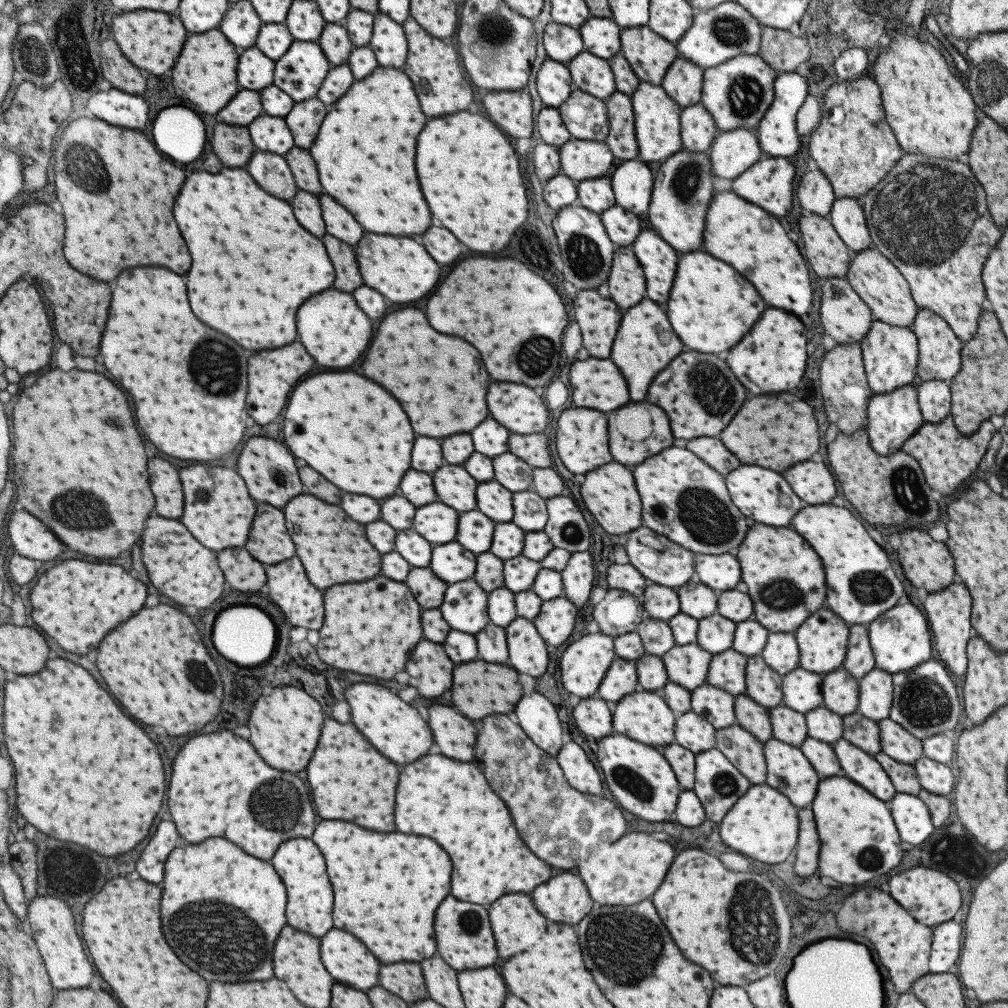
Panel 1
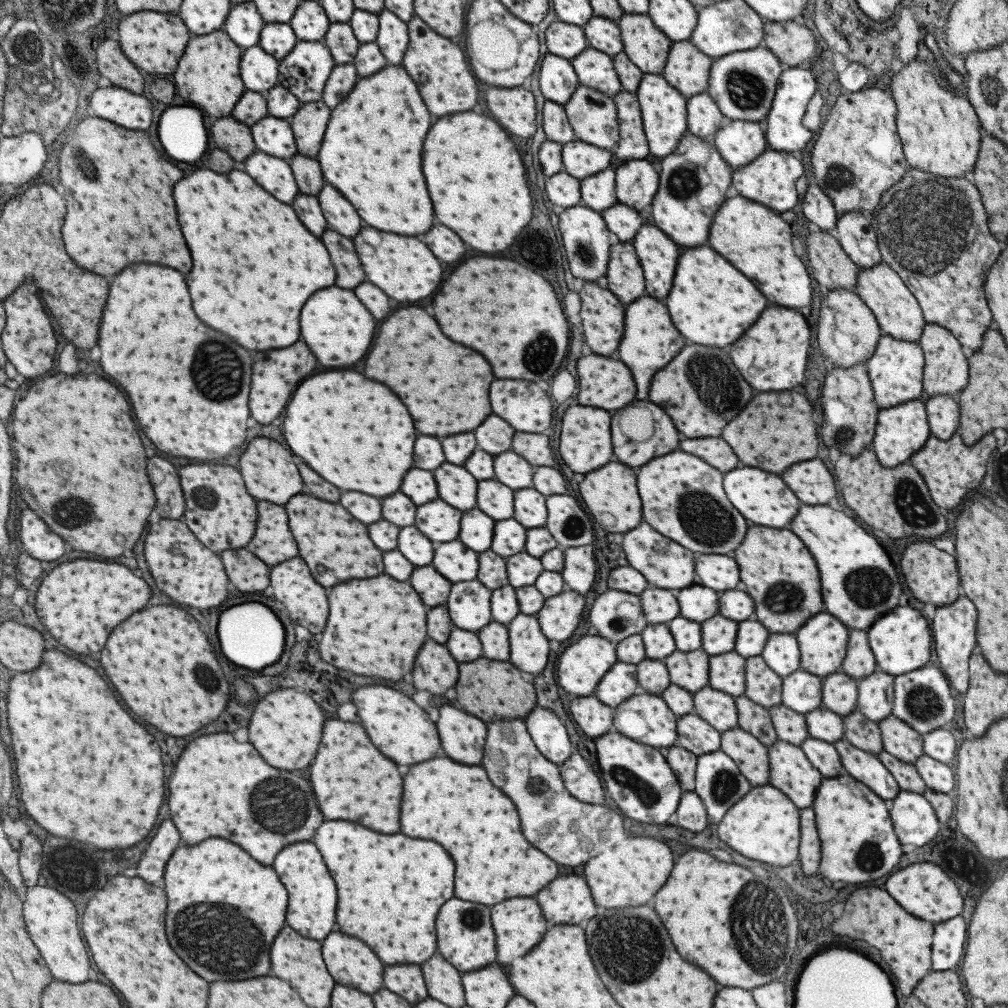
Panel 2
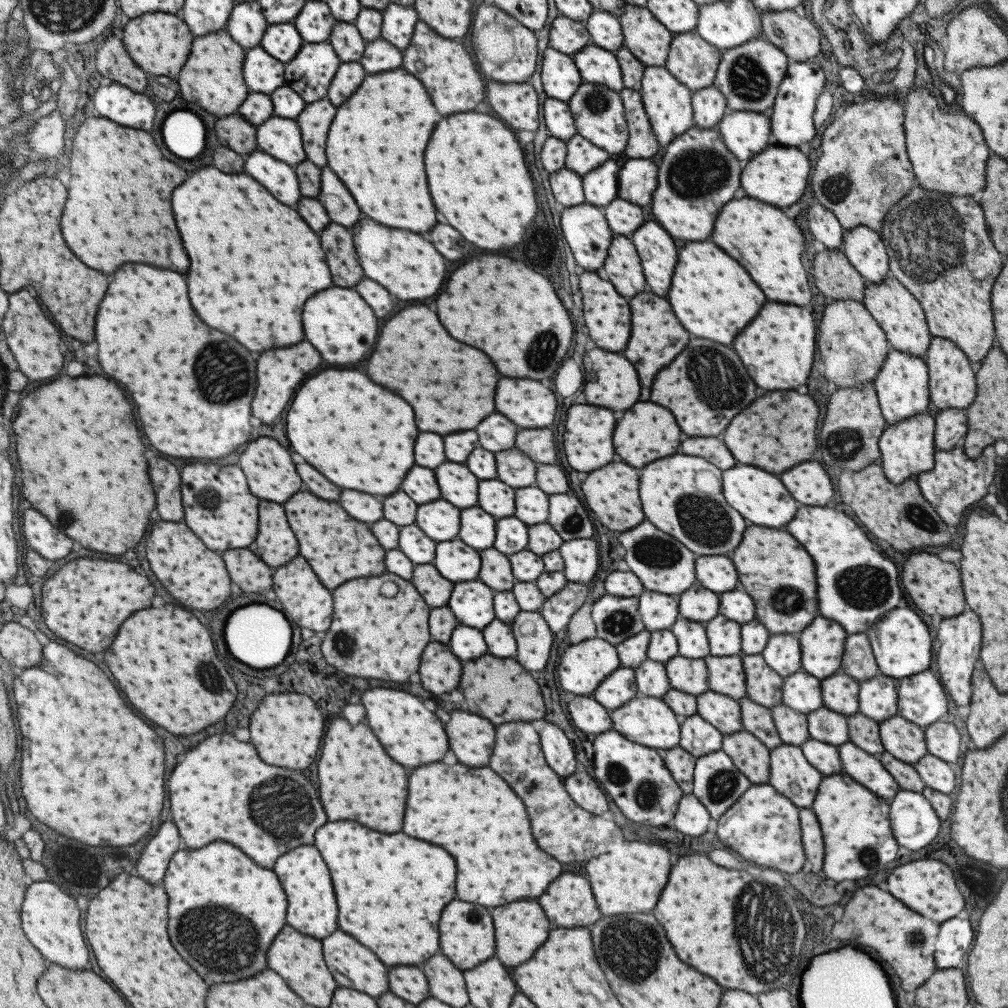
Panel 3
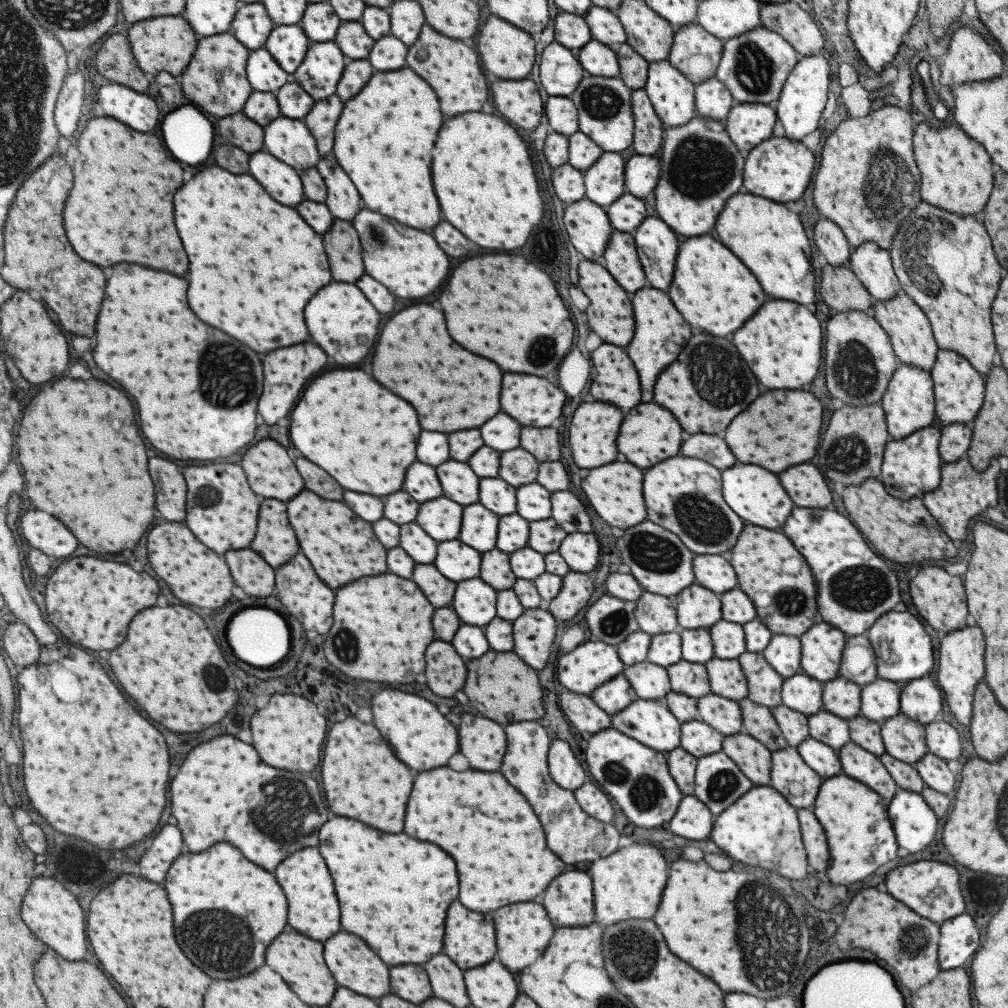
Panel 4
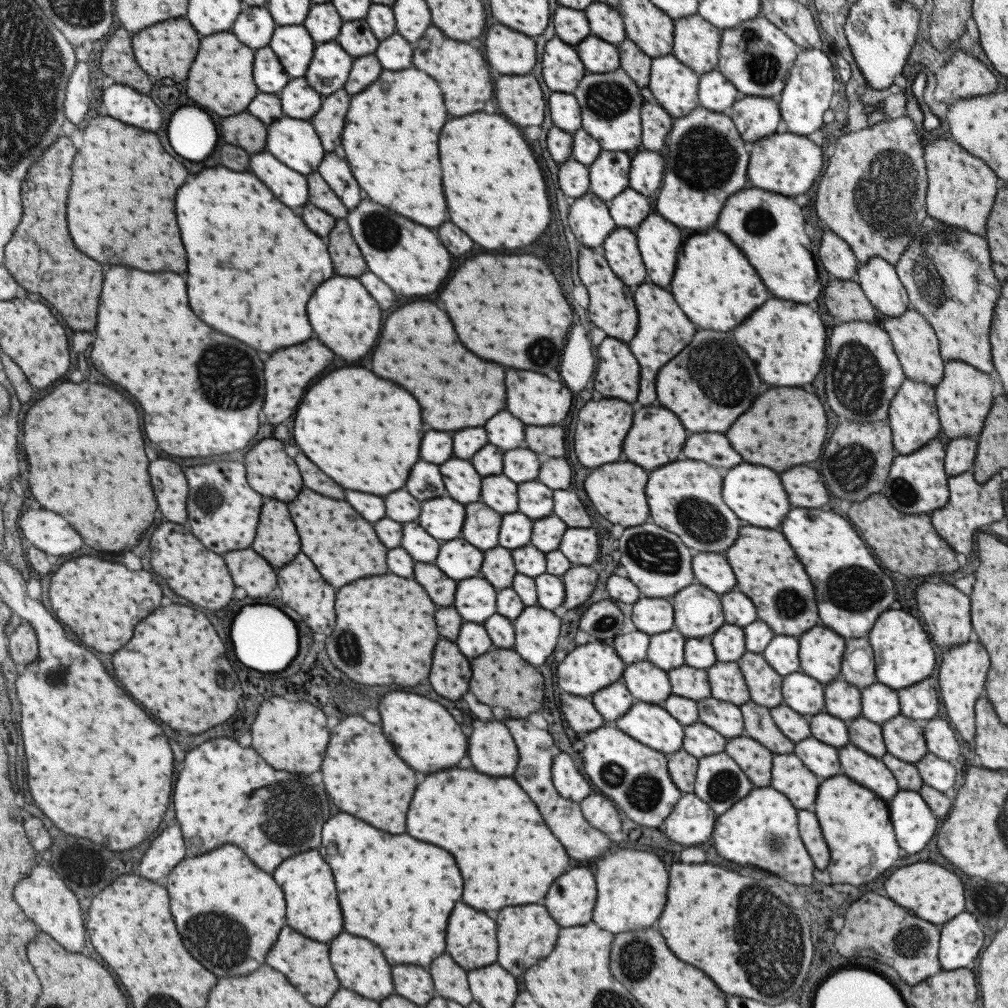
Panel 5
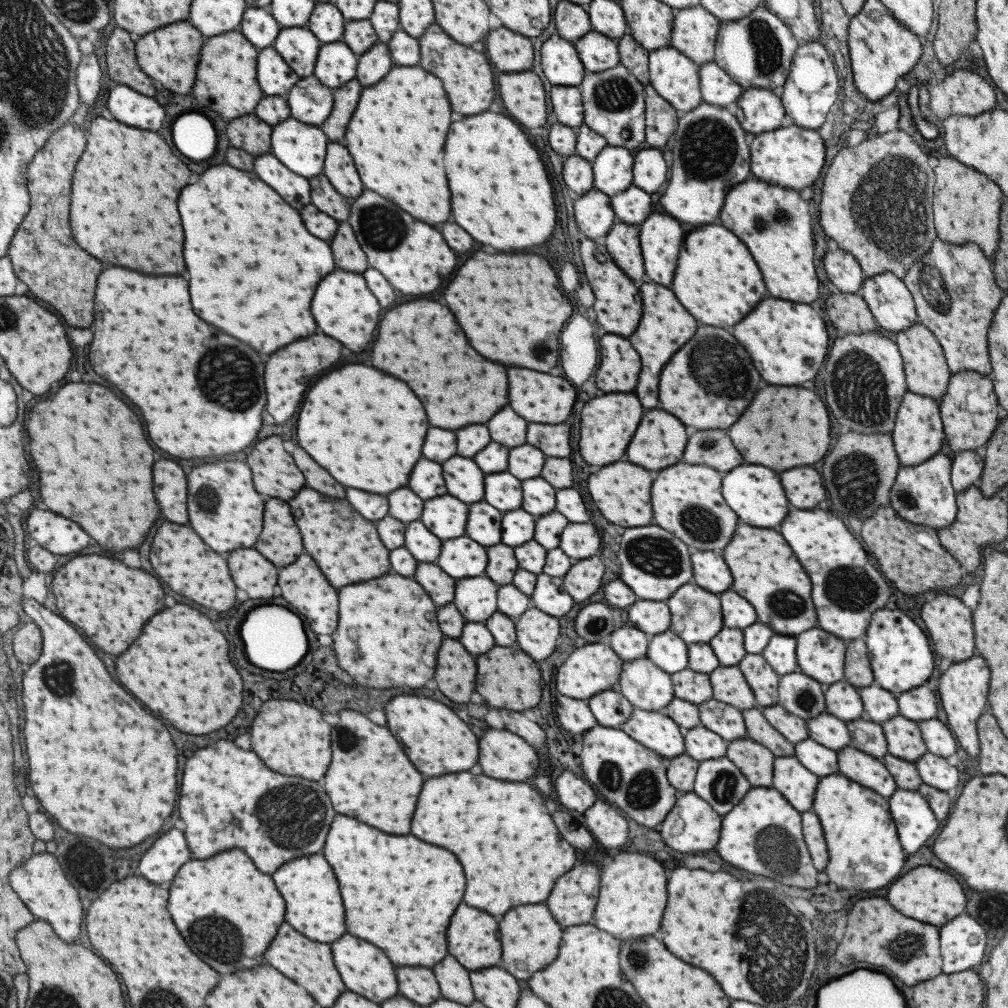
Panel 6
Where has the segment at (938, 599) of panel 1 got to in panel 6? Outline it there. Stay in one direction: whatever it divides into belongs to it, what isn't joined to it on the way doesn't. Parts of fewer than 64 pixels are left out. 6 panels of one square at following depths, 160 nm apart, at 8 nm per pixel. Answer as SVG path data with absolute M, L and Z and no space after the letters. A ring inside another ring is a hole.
M973 656L969 660L960 660L949 665L940 674L937 692L945 713L945 723L951 731L957 744L971 757L979 752L978 736L976 733L977 719L982 715L988 693L990 672L987 663L980 656Z

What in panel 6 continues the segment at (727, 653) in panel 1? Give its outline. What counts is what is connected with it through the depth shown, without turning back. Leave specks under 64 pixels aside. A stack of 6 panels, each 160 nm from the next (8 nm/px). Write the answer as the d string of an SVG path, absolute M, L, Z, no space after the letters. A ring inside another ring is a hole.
M718 665L708 674L708 679L713 699L739 711L749 710L756 706L752 690L745 682L737 665L729 667Z

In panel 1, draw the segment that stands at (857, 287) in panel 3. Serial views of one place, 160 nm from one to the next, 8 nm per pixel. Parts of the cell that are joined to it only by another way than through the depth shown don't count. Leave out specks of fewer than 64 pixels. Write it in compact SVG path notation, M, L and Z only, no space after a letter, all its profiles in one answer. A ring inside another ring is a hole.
M811 212L810 216L801 216L799 218L799 228L801 240L803 240L803 256L805 261L811 266L819 278L835 276L844 278L848 271L848 264L851 259L851 250L843 244L838 234L833 230L831 223L826 216L819 216Z

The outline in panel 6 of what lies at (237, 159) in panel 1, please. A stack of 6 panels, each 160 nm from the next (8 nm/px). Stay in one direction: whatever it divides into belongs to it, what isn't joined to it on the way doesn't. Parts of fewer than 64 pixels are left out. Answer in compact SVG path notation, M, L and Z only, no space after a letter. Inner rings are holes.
M241 116L227 124L227 140L233 148L241 148L253 156L270 152L269 136L271 128L257 116Z

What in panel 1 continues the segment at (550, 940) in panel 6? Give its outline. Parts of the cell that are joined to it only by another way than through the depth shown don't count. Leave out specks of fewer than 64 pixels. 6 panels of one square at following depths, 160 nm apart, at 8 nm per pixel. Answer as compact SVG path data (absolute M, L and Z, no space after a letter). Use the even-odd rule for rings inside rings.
M525 894L501 896L489 906L487 912L497 954L501 958L527 950L547 926L545 918L539 916L531 904L531 898Z

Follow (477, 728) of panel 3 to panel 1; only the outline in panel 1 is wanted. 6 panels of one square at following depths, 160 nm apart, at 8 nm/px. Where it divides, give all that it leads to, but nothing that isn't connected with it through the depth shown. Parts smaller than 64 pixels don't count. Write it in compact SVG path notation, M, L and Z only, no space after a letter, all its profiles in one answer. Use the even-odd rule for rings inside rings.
M429 706L429 720L427 720L433 742L439 746L443 756L451 756L459 762L469 762L473 756L475 744L475 728L473 724L453 712L449 706Z

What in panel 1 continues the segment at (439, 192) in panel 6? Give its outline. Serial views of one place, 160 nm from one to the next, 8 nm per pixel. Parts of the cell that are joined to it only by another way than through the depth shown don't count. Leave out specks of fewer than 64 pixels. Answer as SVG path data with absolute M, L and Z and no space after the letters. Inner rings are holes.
M375 67L369 76L351 84L351 88L331 106L321 122L319 134L308 148L319 172L323 192L333 196L351 216L373 234L411 236L429 228L431 216L423 200L421 188L415 176L415 140L425 124L425 116L419 110L417 96L409 78L397 68Z

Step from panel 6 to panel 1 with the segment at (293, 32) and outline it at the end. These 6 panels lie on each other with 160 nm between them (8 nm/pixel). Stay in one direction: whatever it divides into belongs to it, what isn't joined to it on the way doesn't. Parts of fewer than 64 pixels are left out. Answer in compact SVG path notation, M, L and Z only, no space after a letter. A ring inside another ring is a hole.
M263 23L259 27L254 46L266 57L276 61L288 50L293 41L294 38L283 23Z

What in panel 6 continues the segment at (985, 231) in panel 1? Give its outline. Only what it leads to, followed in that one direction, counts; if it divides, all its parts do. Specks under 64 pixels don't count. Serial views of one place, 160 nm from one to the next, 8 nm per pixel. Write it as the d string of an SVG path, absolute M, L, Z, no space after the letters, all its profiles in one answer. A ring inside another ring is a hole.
M936 238L902 281L911 293L917 321L937 339L950 374L963 370L989 374L985 334L1003 292L997 288L990 260L981 249L972 242L949 244Z

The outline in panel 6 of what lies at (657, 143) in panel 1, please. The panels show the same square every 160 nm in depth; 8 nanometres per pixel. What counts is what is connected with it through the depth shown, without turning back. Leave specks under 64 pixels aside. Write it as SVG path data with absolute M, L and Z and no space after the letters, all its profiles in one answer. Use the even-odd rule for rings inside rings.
M671 45L648 52L649 85L677 114L689 112L701 101L698 64Z

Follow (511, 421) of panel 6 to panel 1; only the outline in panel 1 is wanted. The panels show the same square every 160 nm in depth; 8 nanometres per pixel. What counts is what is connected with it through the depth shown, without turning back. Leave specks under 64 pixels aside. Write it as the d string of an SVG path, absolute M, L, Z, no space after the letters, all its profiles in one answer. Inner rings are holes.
M485 418L469 434L473 438L475 452L485 454L487 458L493 458L493 456L499 456L499 454L507 452L507 436L509 436L509 432L503 426L499 426L493 418Z

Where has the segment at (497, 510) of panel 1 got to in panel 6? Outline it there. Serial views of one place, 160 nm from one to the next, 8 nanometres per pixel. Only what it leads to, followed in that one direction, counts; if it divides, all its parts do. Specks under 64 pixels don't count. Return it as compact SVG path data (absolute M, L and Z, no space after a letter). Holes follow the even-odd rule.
M495 472L485 476L485 496L483 500L501 512L519 509L522 502L520 480L513 478L509 472Z

